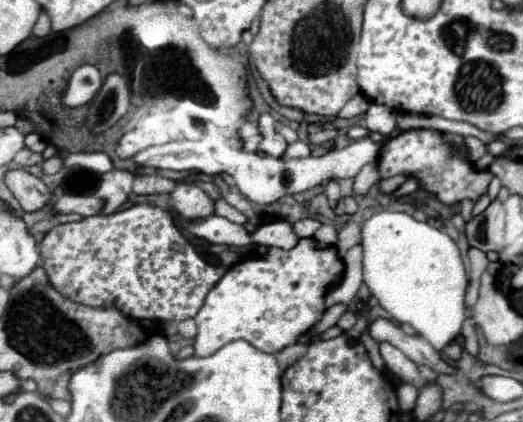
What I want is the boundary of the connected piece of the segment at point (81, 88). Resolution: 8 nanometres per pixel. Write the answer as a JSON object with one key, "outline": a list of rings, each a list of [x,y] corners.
{"outline":[[[84,64],[78,66],[66,86],[66,92],[62,94],[62,106],[66,108],[80,108],[88,104],[100,90],[102,86],[102,76],[96,66]]]}

